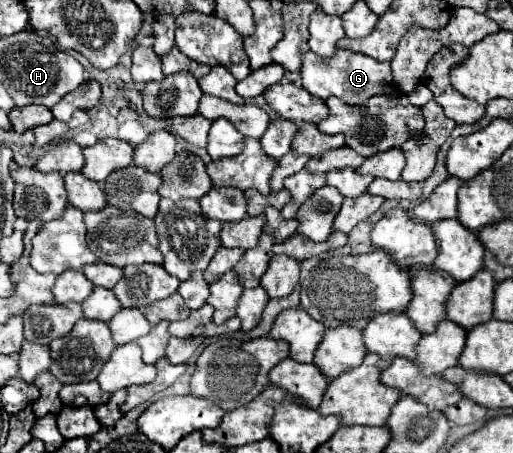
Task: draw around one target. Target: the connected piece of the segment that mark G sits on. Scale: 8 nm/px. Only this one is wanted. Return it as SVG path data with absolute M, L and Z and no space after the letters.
M342 49L336 51L336 59L322 59L320 55L308 51L302 59L300 75L302 75L302 85L322 101L336 95L344 103L364 103L374 95L386 95L394 91L390 63L380 63L372 57Z

